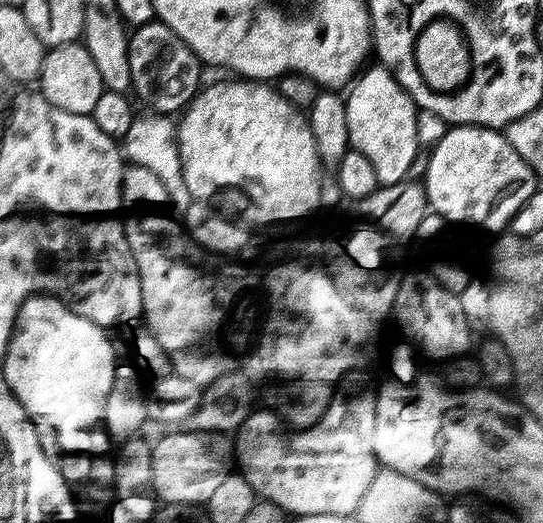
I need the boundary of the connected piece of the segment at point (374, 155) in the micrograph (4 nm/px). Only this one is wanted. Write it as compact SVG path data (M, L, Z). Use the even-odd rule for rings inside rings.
M380 63L371 65L348 86L344 94L347 135L352 149L359 151L359 155L363 155L371 162L371 167L375 167L378 182L381 185L394 185L406 180L407 167L419 152L417 146L419 110L404 87L393 78L392 73L384 65Z

